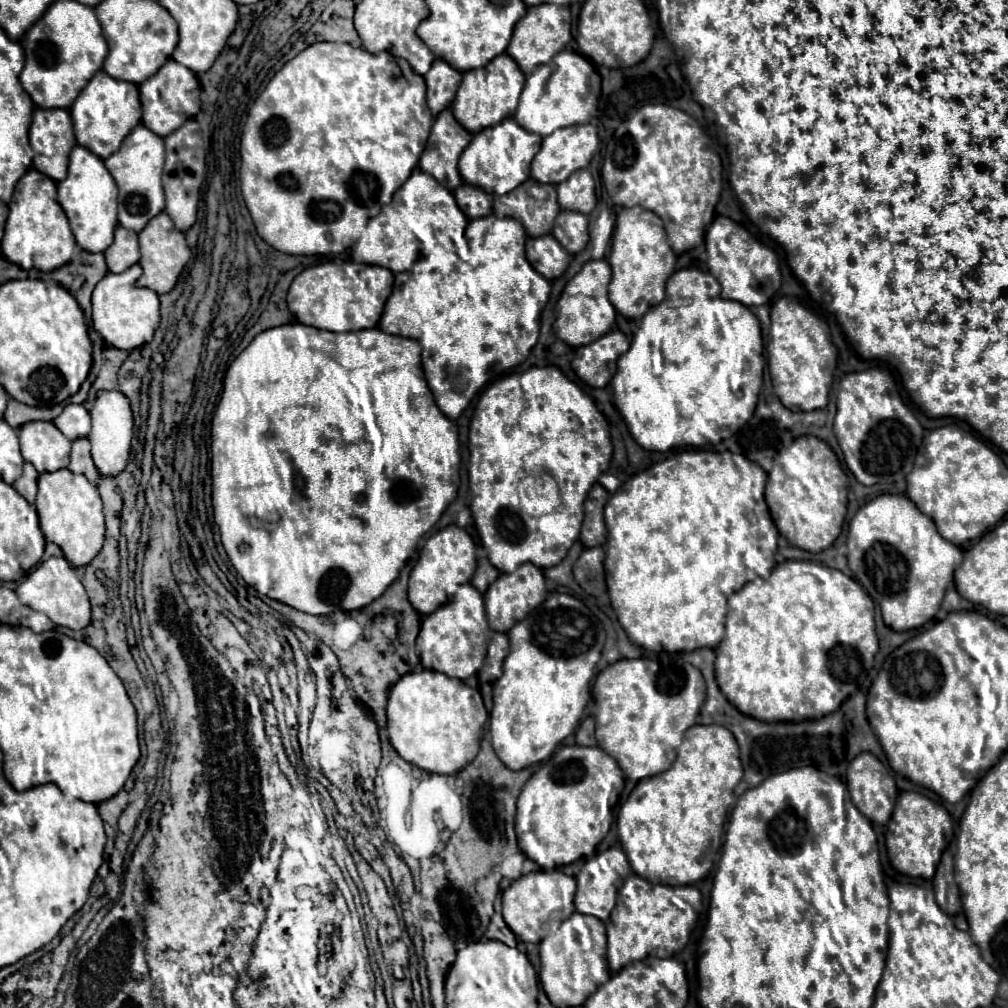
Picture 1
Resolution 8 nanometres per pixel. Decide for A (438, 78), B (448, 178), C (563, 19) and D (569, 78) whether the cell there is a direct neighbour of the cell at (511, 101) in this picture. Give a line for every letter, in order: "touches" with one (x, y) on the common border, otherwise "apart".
A: touches (457, 90)
B: touches (460, 122)
C: touches (516, 62)
D: touches (520, 96)

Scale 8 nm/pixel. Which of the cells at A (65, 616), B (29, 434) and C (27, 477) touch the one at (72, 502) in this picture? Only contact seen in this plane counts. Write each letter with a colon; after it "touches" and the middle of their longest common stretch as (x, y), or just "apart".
A: touches (68, 561)
B: touches (53, 471)
C: touches (36, 488)

